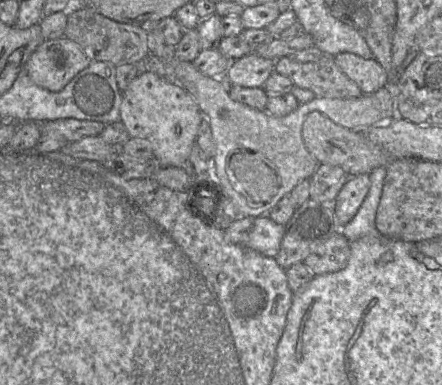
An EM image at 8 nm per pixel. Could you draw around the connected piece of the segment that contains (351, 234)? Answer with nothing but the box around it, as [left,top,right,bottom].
[339,166,386,241]

